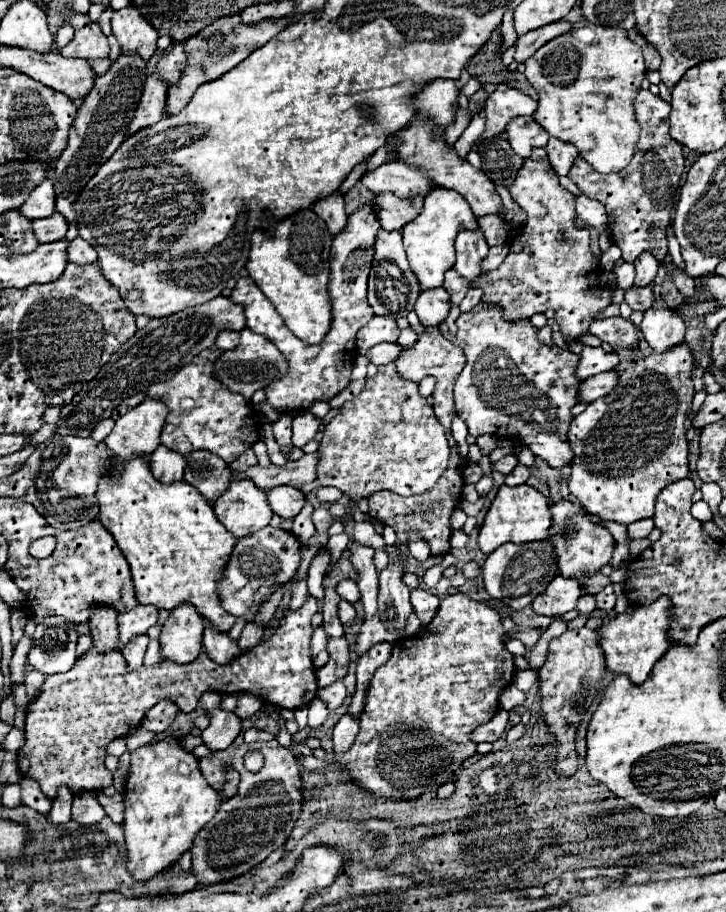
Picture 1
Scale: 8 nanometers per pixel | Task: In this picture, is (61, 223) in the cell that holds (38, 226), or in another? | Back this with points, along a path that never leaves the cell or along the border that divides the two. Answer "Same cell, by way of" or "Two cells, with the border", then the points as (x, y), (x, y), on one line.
Same cell, by way of (50, 224)

